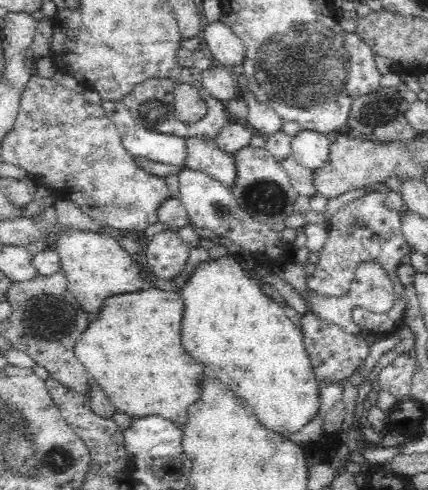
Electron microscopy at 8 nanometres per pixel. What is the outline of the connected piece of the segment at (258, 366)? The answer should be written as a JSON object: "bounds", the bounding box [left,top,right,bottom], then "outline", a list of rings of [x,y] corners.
{"bounds":[179,252,320,438],"outline":[[[214,252],[214,258],[199,264],[186,283],[182,284],[179,291],[184,300],[184,315],[181,325],[181,340],[184,349],[205,369],[205,375],[215,378],[220,383],[229,387],[236,395],[248,402],[252,407],[253,413],[258,417],[258,421],[266,430],[272,431],[274,434],[286,438],[288,433],[298,433],[300,429],[304,429],[308,425],[308,421],[312,421],[316,417],[316,413],[320,411],[320,385],[316,380],[314,369],[312,368],[311,359],[304,347],[303,335],[300,329],[286,316],[280,300],[274,297],[268,297],[262,292],[262,288],[258,285],[258,281],[246,276],[246,269],[240,266],[236,256],[225,252],[222,255]]]}

